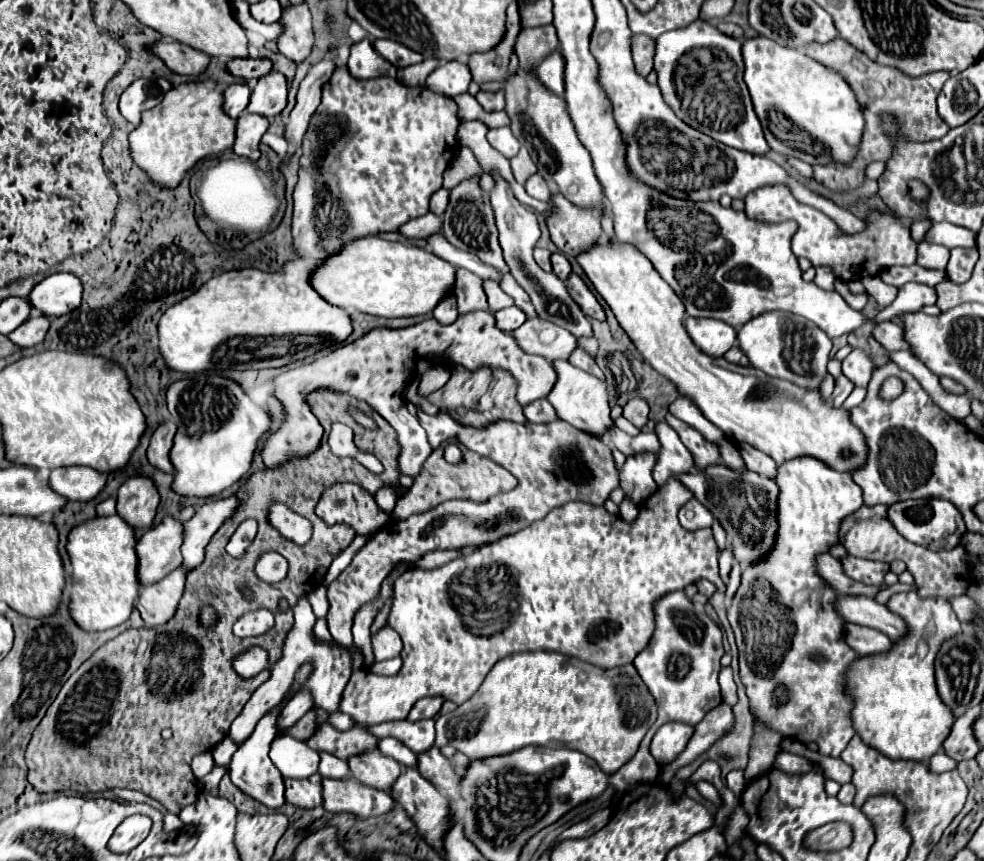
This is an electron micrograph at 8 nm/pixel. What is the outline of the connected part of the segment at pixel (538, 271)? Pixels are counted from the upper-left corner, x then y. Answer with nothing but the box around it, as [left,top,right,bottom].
[490,174,592,338]

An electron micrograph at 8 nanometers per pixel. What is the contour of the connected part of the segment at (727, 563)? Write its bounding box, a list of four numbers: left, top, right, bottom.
[720,546,734,582]

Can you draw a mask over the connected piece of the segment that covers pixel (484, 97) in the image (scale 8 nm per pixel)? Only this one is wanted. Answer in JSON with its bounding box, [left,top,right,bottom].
[476,92,504,112]

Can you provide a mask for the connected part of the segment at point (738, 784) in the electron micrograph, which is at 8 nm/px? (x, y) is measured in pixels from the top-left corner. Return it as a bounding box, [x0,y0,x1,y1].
[726,770,747,798]

